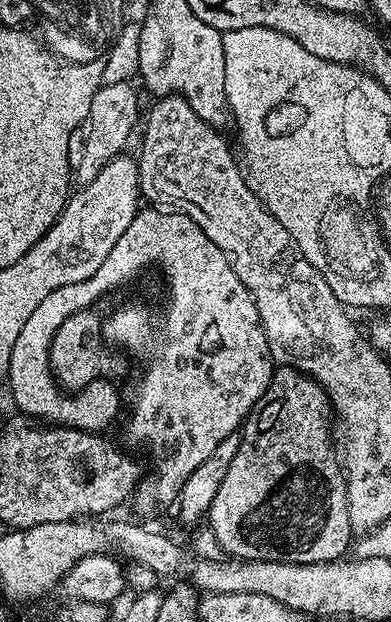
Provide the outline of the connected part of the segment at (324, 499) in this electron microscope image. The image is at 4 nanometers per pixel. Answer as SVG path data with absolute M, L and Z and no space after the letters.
M281 366L274 371L269 379L269 388L257 400L252 412L245 417L243 427L240 429L239 450L235 458L231 458L231 466L223 478L223 486L219 486L219 494L215 494L215 500L209 507L207 517L208 531L212 532L217 540L217 547L222 553L231 555L238 561L248 560L278 560L287 564L311 564L327 563L330 560L339 560L350 551L351 533L349 530L349 515L347 514L347 494L345 493L345 477L341 474L337 476L325 476L325 459L329 456L329 428L331 432L331 405L329 398L325 394L324 388L316 380L310 378L306 373L297 371L292 366Z

